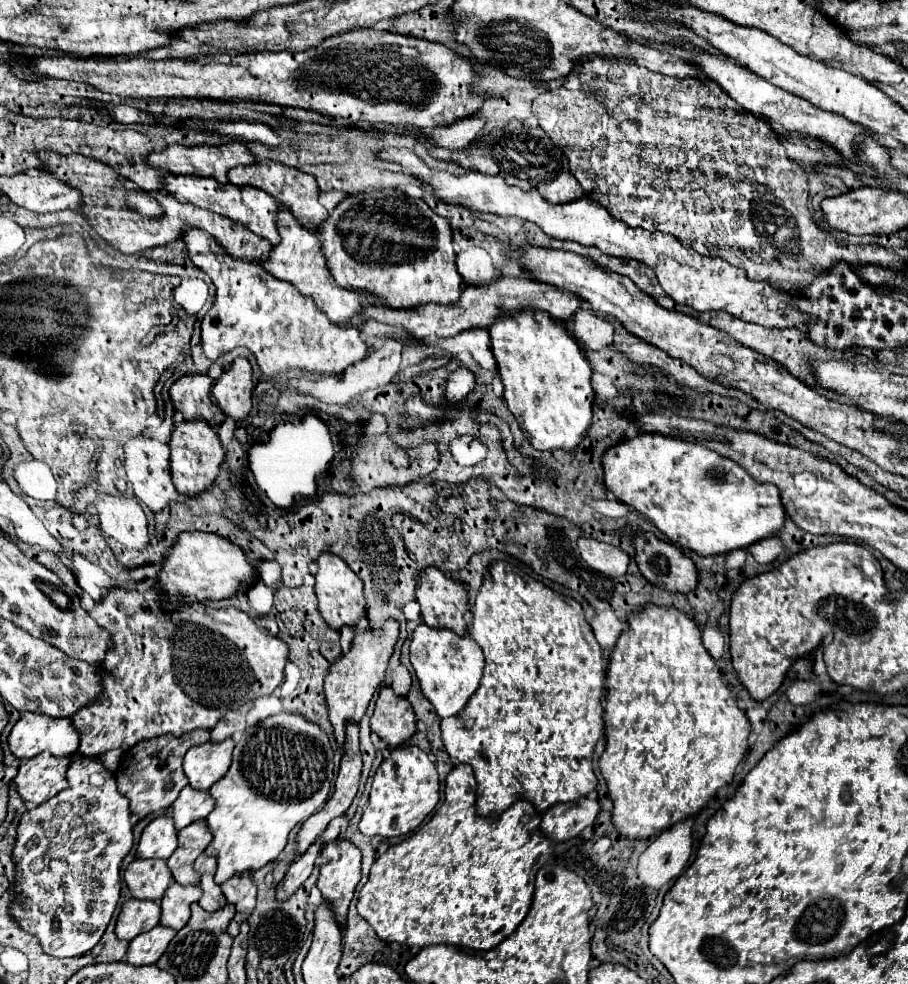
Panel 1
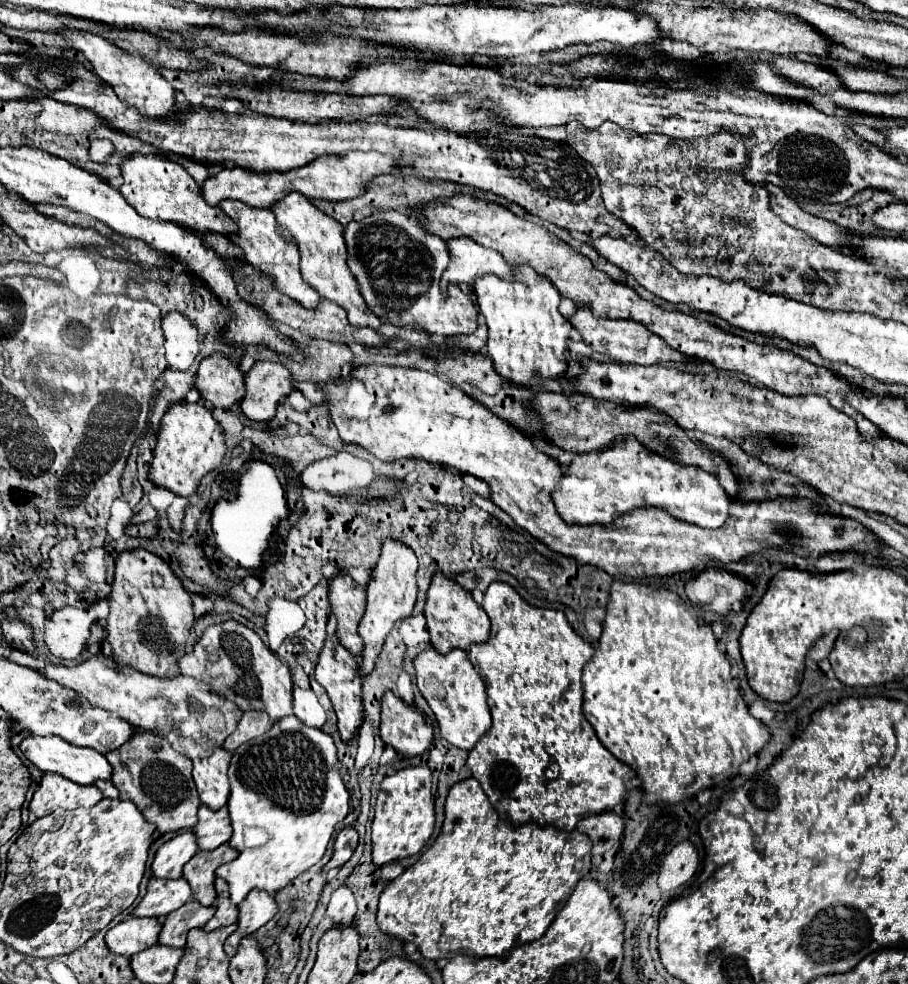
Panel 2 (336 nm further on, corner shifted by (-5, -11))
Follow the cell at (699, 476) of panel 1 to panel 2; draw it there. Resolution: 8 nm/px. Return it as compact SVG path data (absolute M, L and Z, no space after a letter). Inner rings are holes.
M627 437L625 441L599 451L577 455L565 471L561 487L553 493L553 501L569 523L611 525L633 509L655 507L679 521L703 529L719 529L729 519L729 507L733 505L733 499L725 493L715 475L701 467L675 463L647 449L635 437Z

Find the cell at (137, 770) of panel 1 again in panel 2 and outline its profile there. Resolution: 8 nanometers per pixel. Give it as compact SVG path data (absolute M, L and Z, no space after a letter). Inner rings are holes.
M141 731L117 751L109 751L107 761L113 767L111 779L119 789L119 799L133 801L159 833L191 829L197 823L197 809L201 803L191 775L193 763L189 757L177 753L165 737Z

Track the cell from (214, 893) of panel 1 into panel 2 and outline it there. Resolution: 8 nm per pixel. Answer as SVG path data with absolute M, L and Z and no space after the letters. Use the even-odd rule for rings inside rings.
M221 899L217 903L215 915L207 921L207 925L203 929L213 931L213 929L219 929L219 927L227 927L227 925L231 925L235 921L237 921L237 907L229 899Z

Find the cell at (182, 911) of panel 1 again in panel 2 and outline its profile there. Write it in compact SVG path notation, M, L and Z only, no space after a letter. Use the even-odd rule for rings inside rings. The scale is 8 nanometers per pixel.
M189 901L177 911L171 911L159 933L159 943L169 947L183 947L187 931L193 927L203 927L213 917L215 907L205 907L197 901Z

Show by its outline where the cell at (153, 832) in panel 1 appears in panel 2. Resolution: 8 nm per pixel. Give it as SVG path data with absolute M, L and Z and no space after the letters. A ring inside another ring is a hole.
M191 831L179 833L173 839L165 841L151 863L151 871L161 879L179 879L183 865L197 853L197 841Z

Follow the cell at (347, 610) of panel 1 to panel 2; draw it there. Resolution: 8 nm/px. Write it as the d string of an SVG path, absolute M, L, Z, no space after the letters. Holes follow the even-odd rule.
M341 573L331 579L329 605L337 617L337 639L353 657L361 655L363 639L357 633L357 625L365 613L365 589L351 575Z

